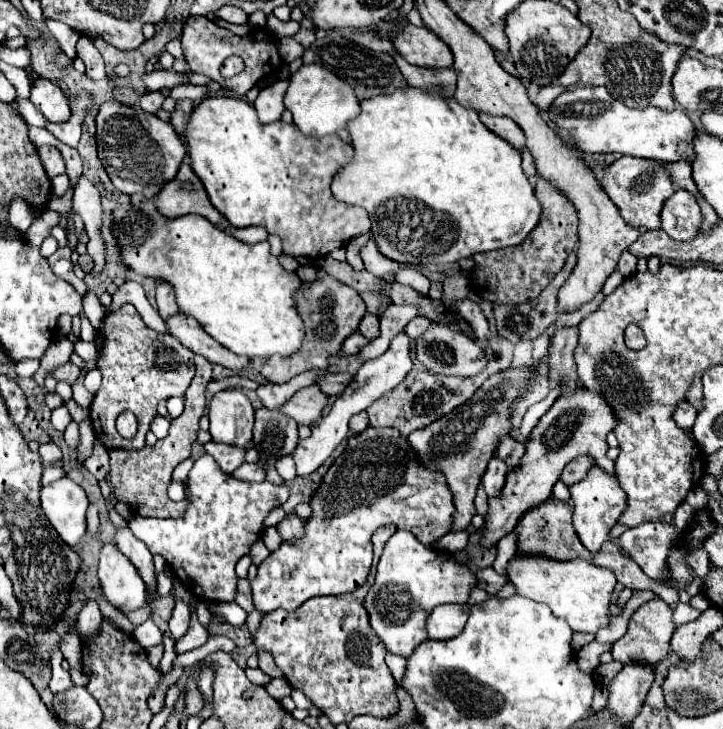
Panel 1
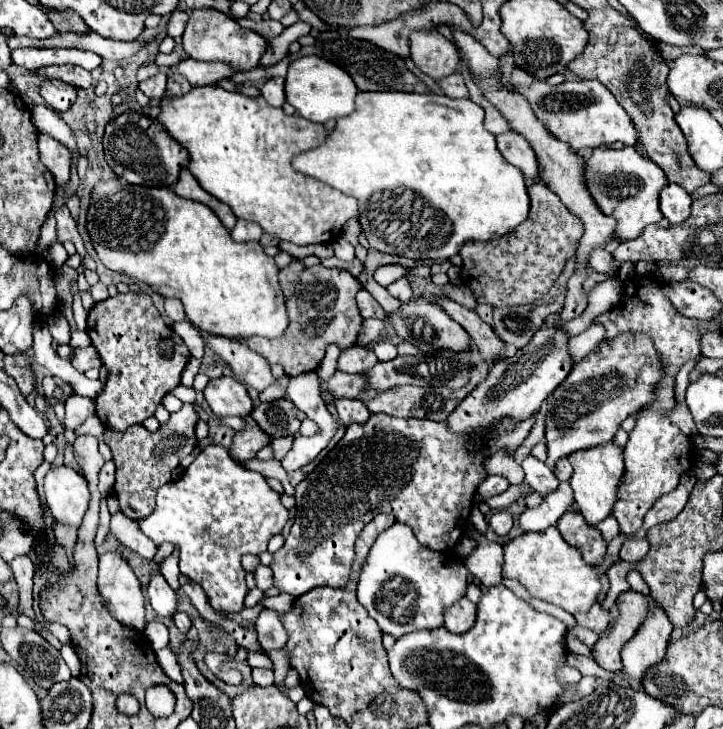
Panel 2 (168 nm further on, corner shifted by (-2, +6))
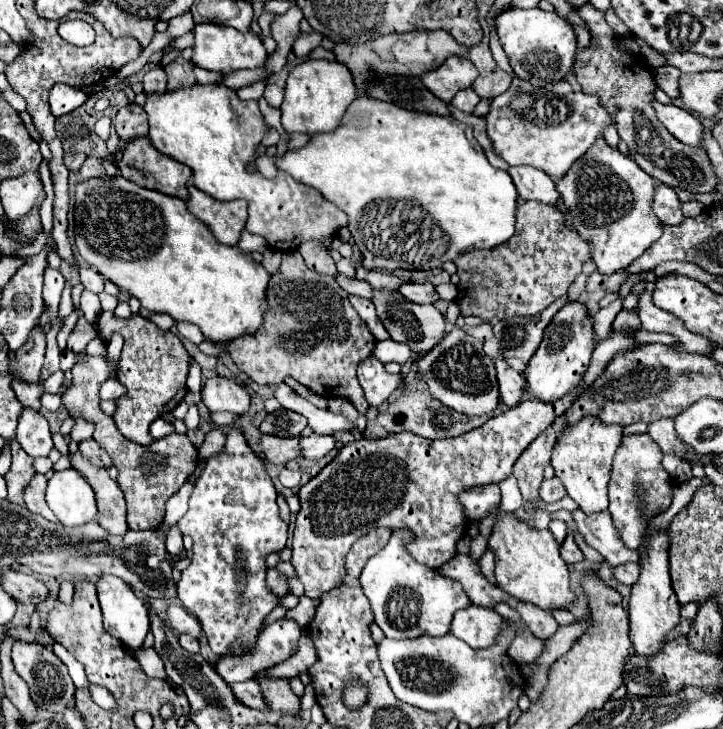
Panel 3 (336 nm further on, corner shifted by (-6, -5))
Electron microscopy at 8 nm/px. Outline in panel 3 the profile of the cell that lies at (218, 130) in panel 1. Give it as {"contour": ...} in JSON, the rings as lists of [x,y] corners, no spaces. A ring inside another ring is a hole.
{"contour":[[[195,84],[163,96],[147,96],[143,108],[149,114],[153,146],[187,164],[193,170],[193,184],[211,198],[221,202],[247,200],[249,218],[245,230],[263,236],[275,250],[291,252],[307,240],[323,242],[349,224],[347,214],[323,198],[319,190],[293,180],[283,170],[277,170],[275,178],[265,178],[257,170],[257,148],[269,132],[257,102],[243,102],[233,90],[219,84]]]}

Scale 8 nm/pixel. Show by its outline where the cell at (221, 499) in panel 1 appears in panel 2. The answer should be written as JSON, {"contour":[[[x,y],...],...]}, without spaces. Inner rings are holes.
{"contour":[[[221,445],[205,447],[197,459],[183,471],[179,481],[171,481],[157,491],[155,511],[139,521],[141,531],[153,539],[157,545],[171,541],[179,547],[179,569],[191,581],[199,583],[207,595],[209,605],[223,617],[239,613],[245,609],[245,597],[249,593],[245,585],[245,569],[241,567],[241,557],[245,553],[261,555],[267,551],[267,543],[273,535],[281,533],[289,515],[281,503],[281,495],[275,493],[263,475],[249,471],[237,461],[231,461],[229,453]]]}

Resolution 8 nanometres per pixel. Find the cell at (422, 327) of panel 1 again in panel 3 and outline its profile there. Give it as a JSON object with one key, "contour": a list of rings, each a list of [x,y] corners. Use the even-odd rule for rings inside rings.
{"contour":[[[343,274],[335,276],[335,280],[337,280],[337,282],[341,284],[341,288],[345,288],[349,294],[361,296],[361,298],[365,298],[365,300],[371,300],[371,296],[373,296],[373,288],[371,288],[371,284],[365,282],[365,280],[347,278],[347,276],[343,276]]]}

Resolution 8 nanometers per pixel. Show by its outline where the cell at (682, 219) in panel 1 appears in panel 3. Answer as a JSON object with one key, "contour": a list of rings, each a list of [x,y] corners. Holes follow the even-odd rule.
{"contour":[[[659,184],[657,190],[655,190],[653,212],[657,214],[657,218],[663,224],[669,224],[669,226],[681,224],[681,220],[685,218],[683,210],[681,210],[681,200],[677,198],[675,190],[669,188],[669,186],[665,186],[665,184]]]}

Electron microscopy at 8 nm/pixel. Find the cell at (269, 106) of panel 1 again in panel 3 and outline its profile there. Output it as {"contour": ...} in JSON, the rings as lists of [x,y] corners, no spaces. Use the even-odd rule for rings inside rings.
{"contour":[[[267,84],[265,86],[265,100],[269,106],[279,108],[283,102],[283,88],[279,88],[277,84]]]}

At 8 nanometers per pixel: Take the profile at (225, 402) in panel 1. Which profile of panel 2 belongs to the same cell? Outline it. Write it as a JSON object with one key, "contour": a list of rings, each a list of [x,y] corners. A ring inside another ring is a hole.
{"contour":[[[233,377],[209,379],[203,395],[209,407],[213,409],[213,413],[219,417],[227,417],[227,415],[245,417],[253,409],[245,385]]]}

